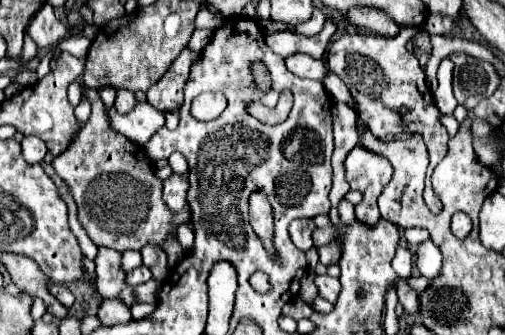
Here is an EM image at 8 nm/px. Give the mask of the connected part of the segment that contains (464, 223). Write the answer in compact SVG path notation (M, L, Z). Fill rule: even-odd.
M456 212L456 214L452 216L452 234L454 234L456 238L466 238L466 236L470 234L470 230L472 230L472 222L470 222L468 214Z

